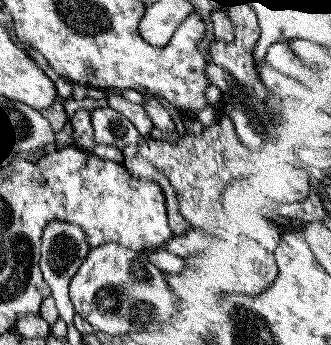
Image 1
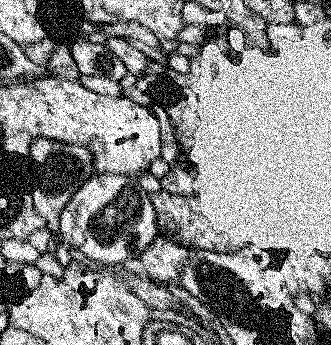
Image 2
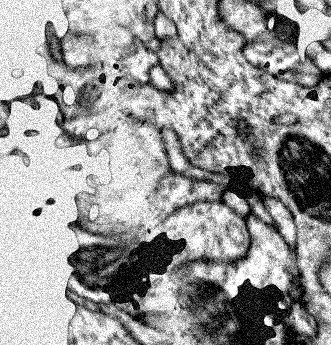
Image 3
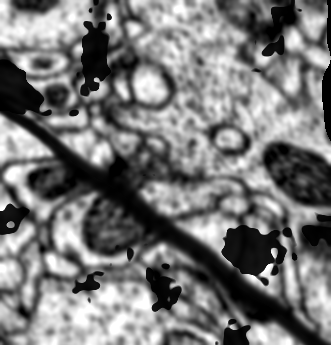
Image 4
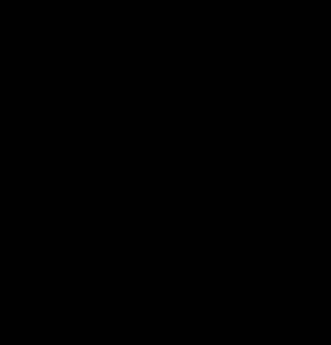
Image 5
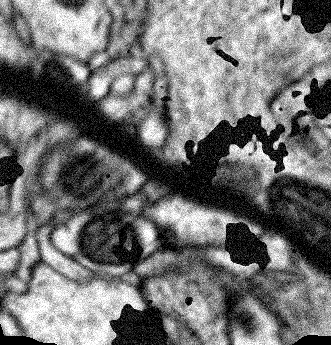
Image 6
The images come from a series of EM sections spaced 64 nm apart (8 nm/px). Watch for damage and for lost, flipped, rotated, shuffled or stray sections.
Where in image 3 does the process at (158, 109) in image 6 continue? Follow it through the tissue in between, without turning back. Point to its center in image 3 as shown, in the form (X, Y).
(159, 79)

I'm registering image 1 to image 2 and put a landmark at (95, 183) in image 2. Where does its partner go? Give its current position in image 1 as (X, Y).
(99, 260)

